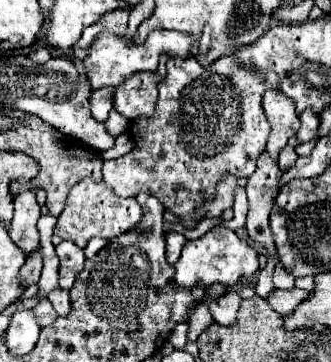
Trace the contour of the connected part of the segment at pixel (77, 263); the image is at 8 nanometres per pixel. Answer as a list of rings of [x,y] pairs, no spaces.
[[[63,241],[55,249],[57,249],[57,257],[61,261],[61,265],[59,265],[59,287],[71,289],[75,277],[83,271],[83,263],[85,263],[83,249],[77,247],[73,241]]]

